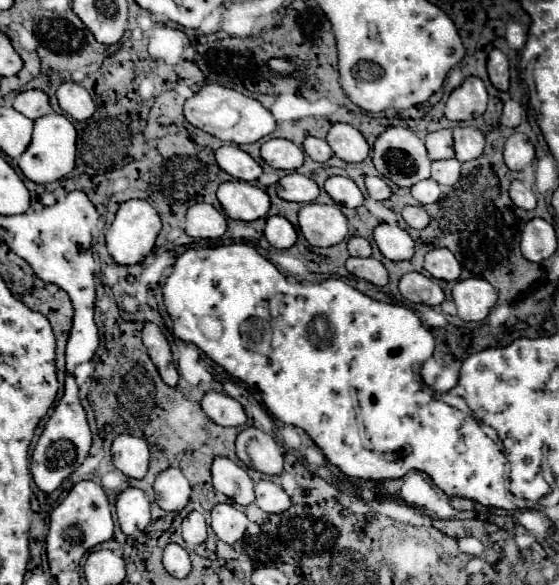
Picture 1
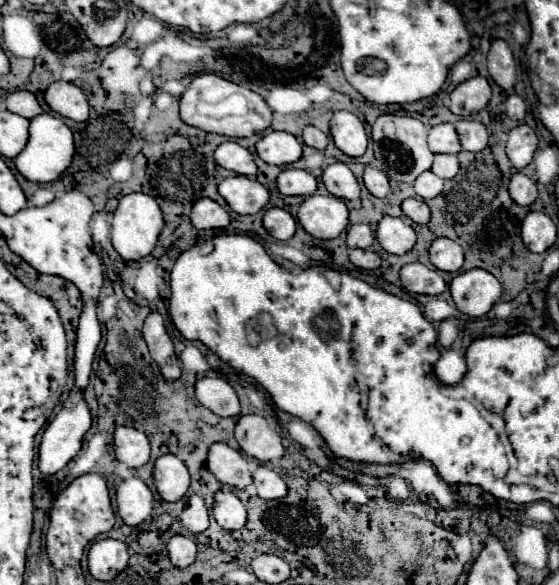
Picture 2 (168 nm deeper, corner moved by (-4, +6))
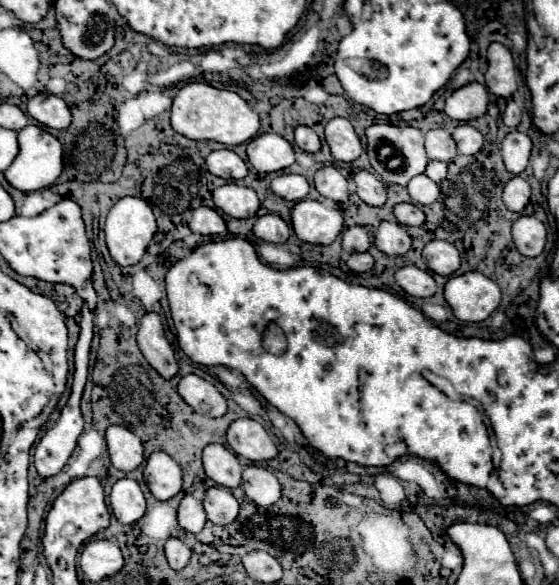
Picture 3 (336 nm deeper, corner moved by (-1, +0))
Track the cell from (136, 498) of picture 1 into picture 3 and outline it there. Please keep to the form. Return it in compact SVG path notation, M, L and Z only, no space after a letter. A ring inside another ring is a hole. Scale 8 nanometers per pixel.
M120 479L110 491L110 505L114 517L124 523L136 523L146 511L146 499L140 485L134 479Z

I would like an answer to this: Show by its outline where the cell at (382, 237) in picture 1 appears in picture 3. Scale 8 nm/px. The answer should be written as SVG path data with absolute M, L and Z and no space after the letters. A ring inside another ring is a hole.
M382 221L380 227L378 227L378 231L376 231L374 243L386 255L404 255L410 249L412 239L406 233L404 225Z

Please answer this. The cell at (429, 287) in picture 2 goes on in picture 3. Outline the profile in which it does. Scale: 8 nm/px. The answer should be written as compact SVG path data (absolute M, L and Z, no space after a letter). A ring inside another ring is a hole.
M400 267L396 273L396 283L414 297L432 297L436 293L436 281L428 271L422 271L418 267Z

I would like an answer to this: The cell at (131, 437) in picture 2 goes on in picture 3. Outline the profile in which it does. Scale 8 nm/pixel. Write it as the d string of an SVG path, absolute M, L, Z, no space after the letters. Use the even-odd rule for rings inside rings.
M110 425L106 429L106 445L110 461L120 471L134 471L142 461L142 441L126 427Z

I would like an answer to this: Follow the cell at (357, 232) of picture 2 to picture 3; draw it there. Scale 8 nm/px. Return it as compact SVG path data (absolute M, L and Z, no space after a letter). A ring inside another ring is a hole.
M356 225L356 227L348 227L342 233L342 247L348 253L360 253L360 251L368 251L370 247L370 239L364 227Z

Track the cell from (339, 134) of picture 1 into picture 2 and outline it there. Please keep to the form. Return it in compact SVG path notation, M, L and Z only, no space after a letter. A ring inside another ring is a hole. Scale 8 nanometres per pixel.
M337 111L331 119L331 137L335 145L349 157L361 157L367 149L365 127L357 115L349 111Z

